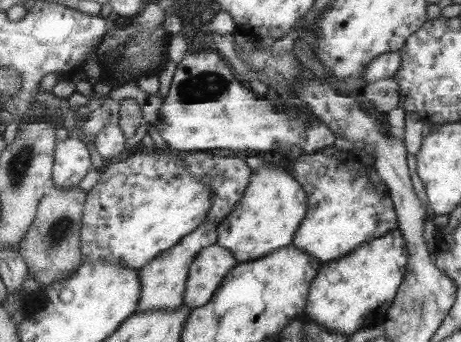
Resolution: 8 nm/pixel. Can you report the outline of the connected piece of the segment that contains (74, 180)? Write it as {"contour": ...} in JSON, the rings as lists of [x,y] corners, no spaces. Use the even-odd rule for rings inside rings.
{"contour":[[[67,137],[57,143],[53,167],[55,187],[79,186],[92,168],[90,149],[84,140]]]}

